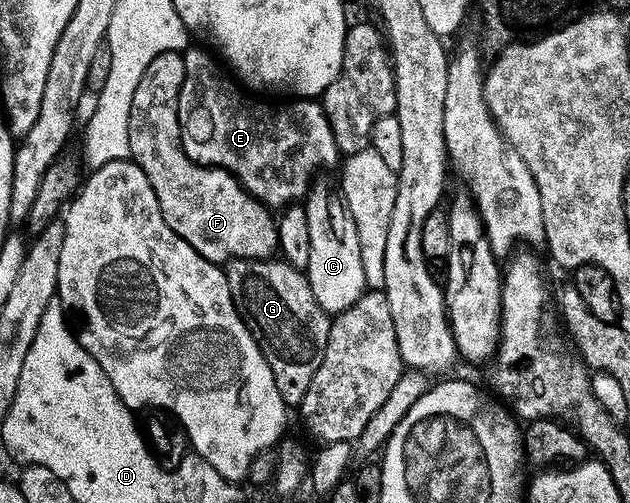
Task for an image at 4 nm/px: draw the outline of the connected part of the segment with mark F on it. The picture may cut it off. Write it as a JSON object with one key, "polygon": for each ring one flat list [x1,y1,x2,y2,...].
{"polygon":[[166,51,153,57,149,69,141,73,129,113,131,159,149,177,149,185,153,185,169,229,193,245,198,255,216,265,227,265,230,259,270,260,279,246,276,216,252,197,228,171,204,167,183,152,177,117,182,80,183,56,177,51]]}

